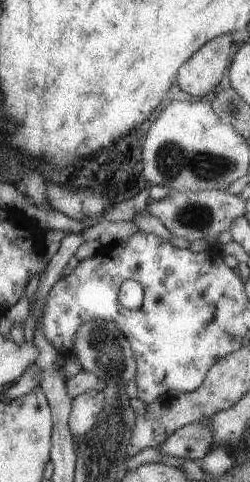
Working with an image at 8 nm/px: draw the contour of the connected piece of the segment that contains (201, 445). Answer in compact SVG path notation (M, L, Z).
M205 421L182 426L157 448L163 454L199 461L212 448L212 428Z

